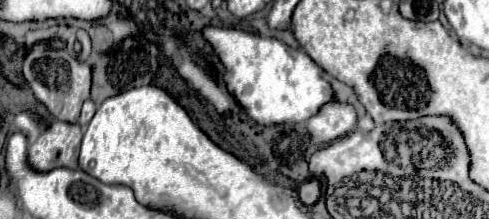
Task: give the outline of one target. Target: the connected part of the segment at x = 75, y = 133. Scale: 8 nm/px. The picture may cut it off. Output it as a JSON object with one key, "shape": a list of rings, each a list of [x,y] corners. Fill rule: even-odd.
{"shape":[[[53,122],[35,144],[27,150],[27,162],[37,172],[49,172],[55,168],[79,168],[79,148],[83,130],[79,124]]]}

